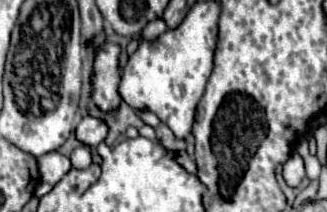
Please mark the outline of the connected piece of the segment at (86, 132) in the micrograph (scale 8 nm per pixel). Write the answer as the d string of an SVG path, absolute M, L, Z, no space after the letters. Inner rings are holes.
M85 116L83 122L79 122L79 126L77 126L77 130L75 130L75 136L77 136L77 140L83 142L85 146L95 148L101 140L105 140L105 136L107 136L107 126L105 126L99 118Z

